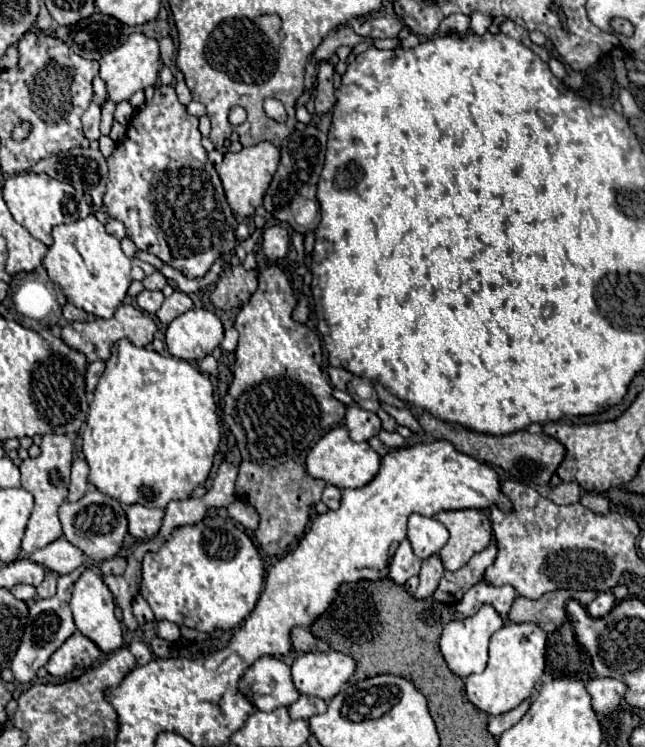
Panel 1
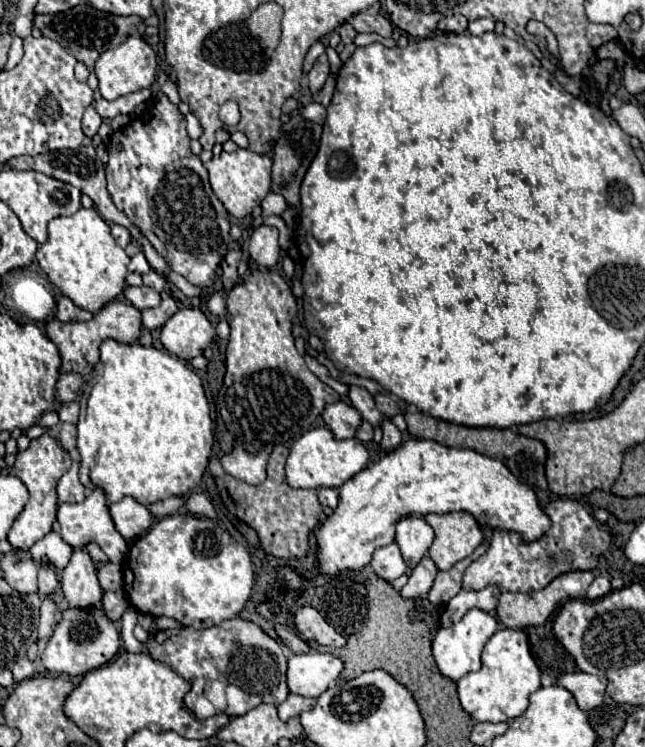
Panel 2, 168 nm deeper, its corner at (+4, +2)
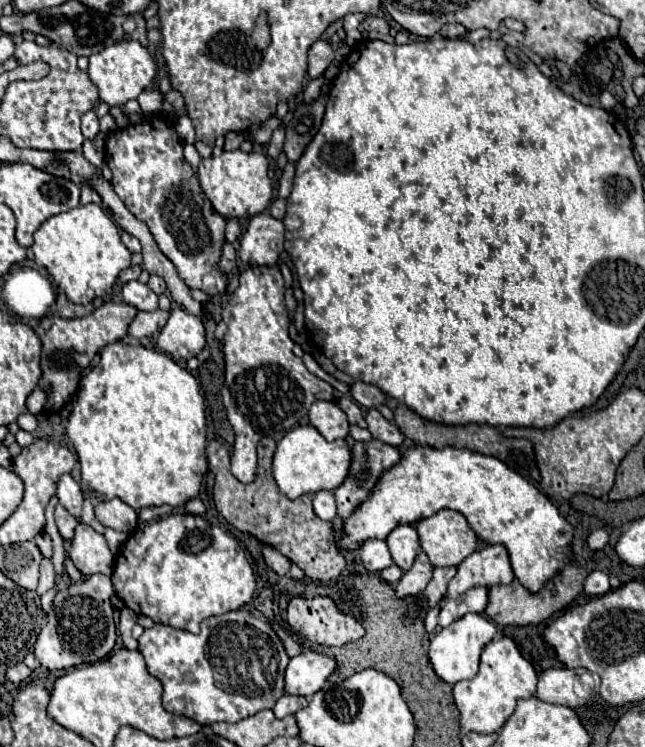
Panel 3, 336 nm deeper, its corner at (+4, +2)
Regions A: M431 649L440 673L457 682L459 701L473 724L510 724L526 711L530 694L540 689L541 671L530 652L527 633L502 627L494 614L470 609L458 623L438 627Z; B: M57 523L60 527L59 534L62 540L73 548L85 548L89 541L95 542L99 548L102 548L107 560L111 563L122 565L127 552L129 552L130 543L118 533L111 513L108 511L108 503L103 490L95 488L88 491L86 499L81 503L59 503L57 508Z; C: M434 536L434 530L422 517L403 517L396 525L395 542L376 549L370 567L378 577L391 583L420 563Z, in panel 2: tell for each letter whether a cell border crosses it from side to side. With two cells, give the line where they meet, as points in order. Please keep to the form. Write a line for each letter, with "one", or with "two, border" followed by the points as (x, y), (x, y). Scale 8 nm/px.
A: two, border (501, 626), (481, 650), (479, 668), (476, 671), (467, 672), (456, 681)
B: one
C: two, border (395, 541), (401, 556), (408, 570)

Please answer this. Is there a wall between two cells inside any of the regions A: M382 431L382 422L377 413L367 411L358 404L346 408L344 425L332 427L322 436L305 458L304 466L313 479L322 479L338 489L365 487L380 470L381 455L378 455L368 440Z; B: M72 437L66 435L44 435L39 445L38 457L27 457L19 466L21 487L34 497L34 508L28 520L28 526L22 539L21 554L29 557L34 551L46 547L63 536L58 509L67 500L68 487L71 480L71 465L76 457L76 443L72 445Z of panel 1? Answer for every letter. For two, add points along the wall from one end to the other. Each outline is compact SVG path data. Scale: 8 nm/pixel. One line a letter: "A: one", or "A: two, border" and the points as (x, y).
A: two, border (344, 424), (349, 436), (353, 440), (365, 440), (367, 442)
B: one

